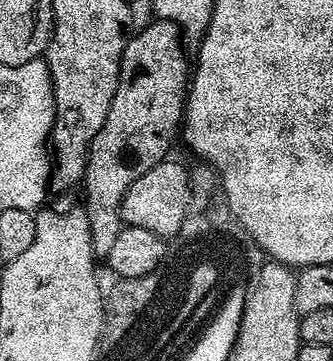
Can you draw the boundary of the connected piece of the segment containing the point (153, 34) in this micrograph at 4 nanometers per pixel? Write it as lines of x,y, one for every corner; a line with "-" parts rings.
152,19
152,24
147,24
139,33
136,31
130,37
125,46
125,50
121,54
121,70
119,71
119,81
117,82
117,94
113,94
113,102
109,106
109,114
105,118
105,126
101,126
101,130
97,130
97,134
91,143
91,153
87,156
87,170
83,173
81,181
81,189
83,188
83,196
87,199
85,203
85,211
89,218
89,234
91,235
91,245
95,251
96,257
106,258
109,250
113,250
113,242
117,242
119,232
125,227
123,216
121,214
121,202
125,198
125,190
129,190
129,186
133,186
133,182
137,182
137,178
141,178
145,174
145,170
153,170
153,166
157,166
161,161
168,159
171,143
174,142
176,133
180,131
185,105
187,103
187,89
189,87
189,60
187,64
187,56
183,53
183,42
185,36
180,31
180,27
173,21
163,19

